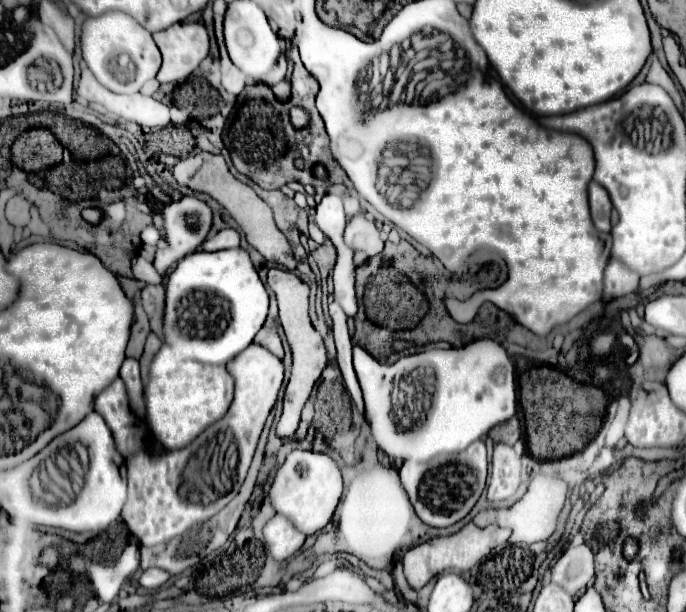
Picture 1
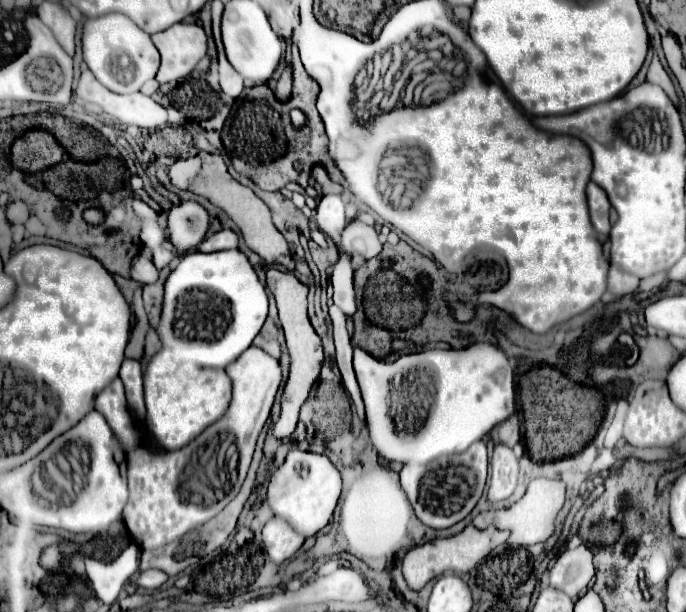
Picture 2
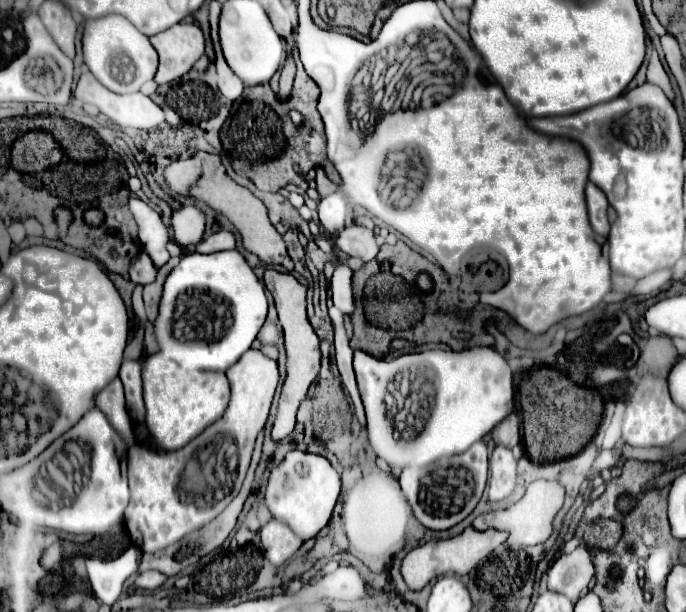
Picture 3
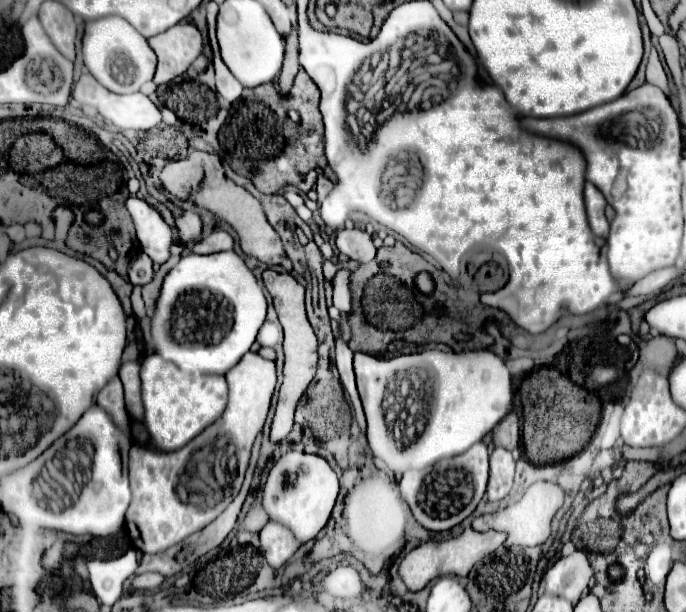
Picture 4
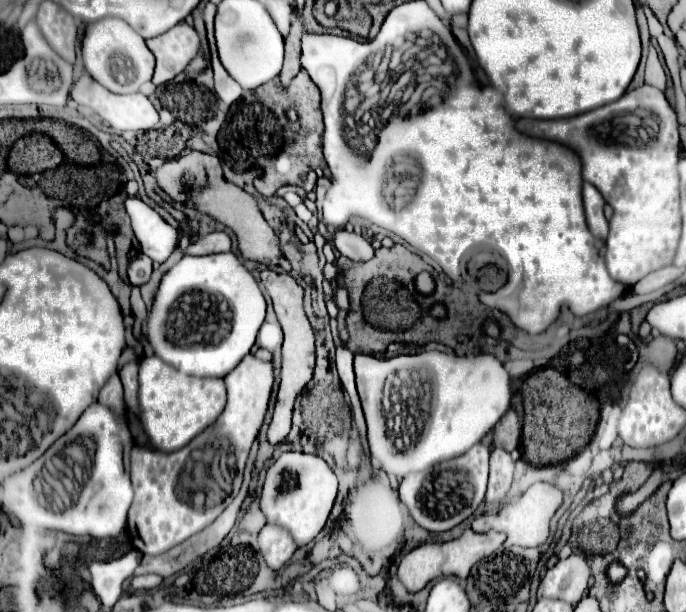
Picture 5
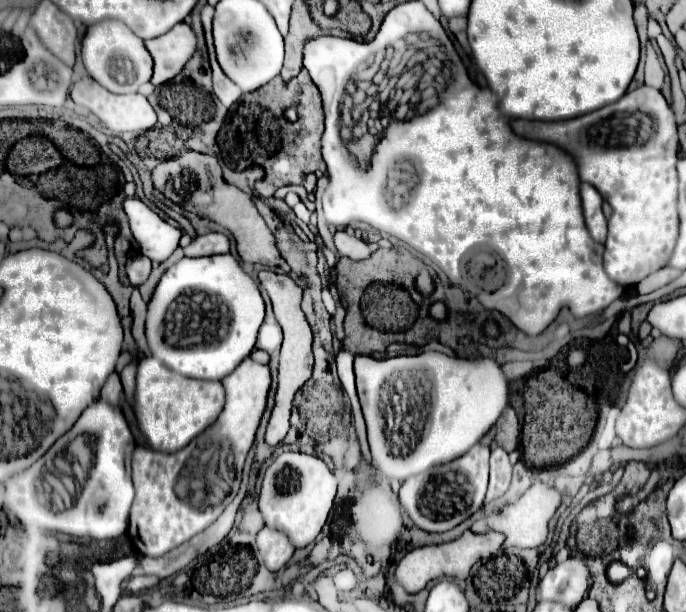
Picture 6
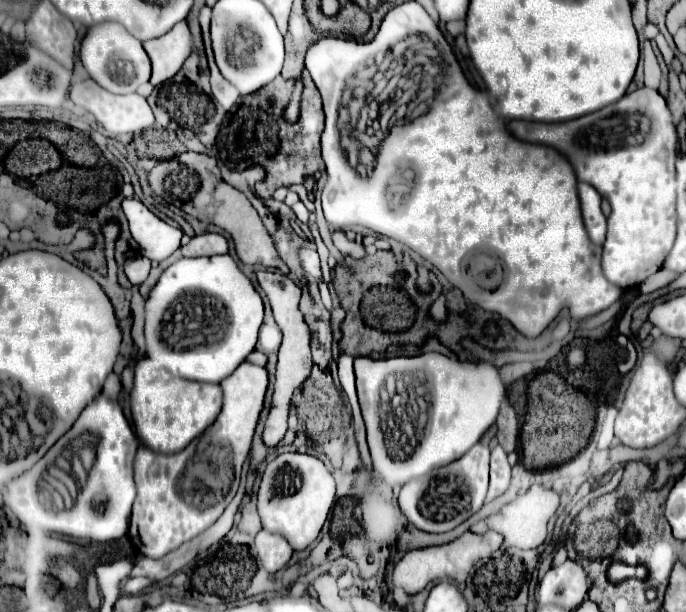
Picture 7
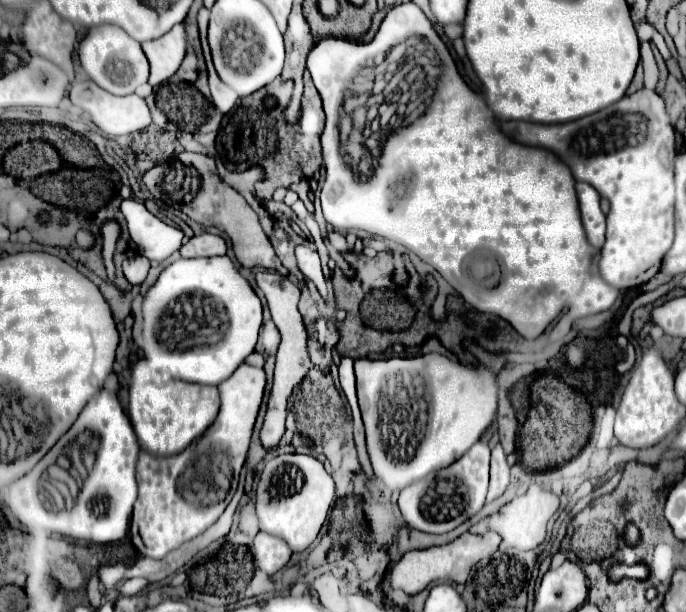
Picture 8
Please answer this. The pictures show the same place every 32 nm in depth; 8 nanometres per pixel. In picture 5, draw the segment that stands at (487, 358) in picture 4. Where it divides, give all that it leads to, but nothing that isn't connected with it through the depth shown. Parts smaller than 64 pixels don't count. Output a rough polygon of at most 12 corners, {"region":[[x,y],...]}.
{"region":[[422,352],[430,416],[402,454],[380,396],[410,358],[354,356],[372,460],[400,484],[462,456],[510,408],[490,354]]}

